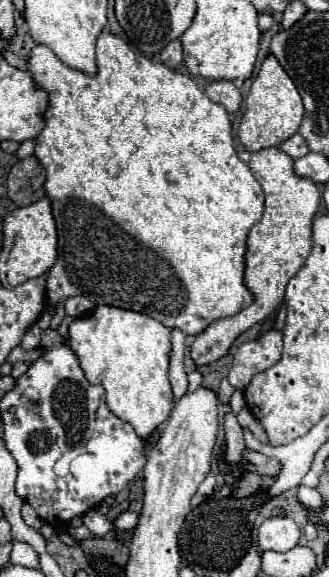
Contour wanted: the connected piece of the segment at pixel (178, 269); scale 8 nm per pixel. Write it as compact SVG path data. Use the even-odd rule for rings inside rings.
M104 30L96 42L96 66L98 72L88 76L80 70L74 70L58 60L58 56L42 44L36 44L30 52L30 72L36 88L48 94L48 108L42 114L44 130L36 138L34 156L38 158L40 166L50 172L46 174L44 192L52 200L52 214L58 228L58 260L46 274L46 304L44 310L50 310L56 302L66 300L70 296L88 296L94 304L108 304L118 308L136 310L140 314L148 314L160 320L168 328L180 328L184 334L196 336L200 334L210 322L218 318L228 318L238 314L244 306L252 302L252 294L244 286L244 252L246 252L246 236L250 228L262 218L264 210L264 192L258 180L252 176L250 168L236 156L234 138L232 138L232 124L224 106L212 102L198 84L168 66L154 62L138 52L134 52L126 40L120 36Z

